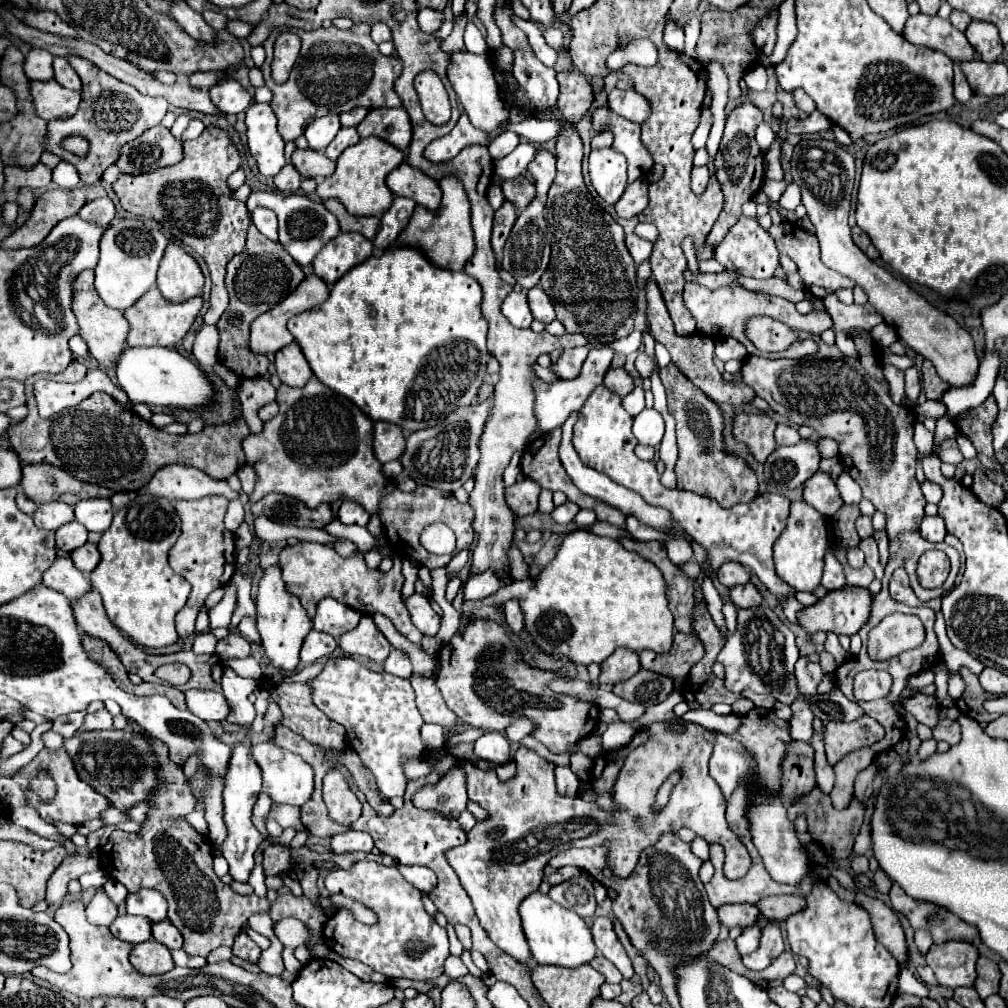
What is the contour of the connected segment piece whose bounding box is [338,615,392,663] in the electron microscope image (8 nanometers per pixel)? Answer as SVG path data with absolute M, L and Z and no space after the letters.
M364 615L356 629L344 633L338 641L340 649L348 655L364 655L378 663L384 663L392 651L388 639L376 629L372 617Z

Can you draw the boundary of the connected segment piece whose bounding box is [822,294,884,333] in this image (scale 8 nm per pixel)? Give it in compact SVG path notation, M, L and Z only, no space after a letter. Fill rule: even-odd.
M835 294L827 295L822 299L826 308L829 308L829 314L833 320L833 331L844 331L850 333L850 329L860 327L870 331L874 325L882 323L884 319L880 317L880 313L876 313L876 309L872 309L872 305L844 305L840 303Z

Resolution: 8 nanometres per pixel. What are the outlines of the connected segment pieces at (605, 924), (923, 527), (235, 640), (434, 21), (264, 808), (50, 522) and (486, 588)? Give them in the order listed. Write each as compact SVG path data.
M596 917L594 925L592 925L592 935L594 935L594 943L598 947L598 953L602 953L606 959L610 959L620 969L624 979L632 979L632 975L634 975L632 963L612 929L612 921L608 917Z
M924 517L922 523L920 523L920 535L926 539L926 541L932 541L932 543L938 543L938 541L944 541L944 535L946 535L946 527L944 527L944 521L942 517Z
M232 633L232 635L228 635L226 639L218 641L216 653L220 655L222 661L226 661L226 659L236 659L236 657L248 657L248 655L250 655L250 643L248 643L242 635Z
M420 9L418 11L418 25L424 33L434 33L444 21L442 11L434 11L434 9Z
M260 793L258 799L253 807L252 822L258 831L268 837L266 830L266 817L270 811L273 801L266 793Z
M44 503L36 509L32 515L38 529L52 529L56 531L64 523L70 523L74 519L74 509L66 503Z
M486 571L482 575L474 575L468 577L466 581L466 589L464 589L464 599L467 601L477 601L496 593L504 583L500 581L500 577L496 577L492 571Z

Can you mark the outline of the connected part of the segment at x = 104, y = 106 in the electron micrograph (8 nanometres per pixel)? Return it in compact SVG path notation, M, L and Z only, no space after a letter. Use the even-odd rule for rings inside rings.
M68 55L66 61L74 67L74 71L82 79L82 97L84 99L82 99L80 109L78 109L78 113L74 117L50 121L48 133L46 133L46 151L54 153L56 157L60 157L66 163L72 163L78 169L82 183L92 185L92 183L96 183L100 179L104 169L110 167L116 161L118 151L120 151L120 147L124 143L136 139L146 129L150 129L150 127L154 127L154 125L158 125L162 121L162 117L168 111L168 101L164 101L162 97L140 95L134 87L130 87L130 85L118 81L116 77L104 73L100 67L92 65L90 61L82 61L82 57ZM122 93L126 93L126 99L122 99ZM70 135L82 135L82 137L86 137L90 141L90 153L84 159L72 155L72 153L68 153L68 151L64 151L60 147L60 141L70 137Z

